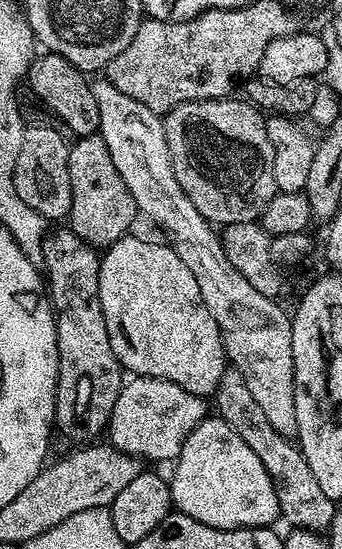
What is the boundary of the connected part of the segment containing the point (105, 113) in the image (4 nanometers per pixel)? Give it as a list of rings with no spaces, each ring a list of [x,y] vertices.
[[[106,80],[91,82],[93,100],[97,100],[99,113],[99,135],[105,140],[105,148],[109,148],[109,156],[113,156],[113,165],[125,180],[125,188],[135,201],[135,209],[151,222],[156,222],[168,234],[169,244],[185,260],[189,272],[197,280],[197,288],[201,290],[201,300],[205,300],[205,308],[209,308],[209,316],[217,320],[217,328],[221,332],[223,347],[227,353],[228,363],[241,372],[245,384],[253,400],[261,408],[261,413],[269,419],[269,424],[277,428],[277,432],[288,436],[297,435],[297,404],[295,403],[295,369],[293,368],[293,336],[291,335],[291,319],[288,311],[283,311],[276,299],[261,296],[233,264],[223,251],[223,243],[216,227],[207,221],[197,208],[193,208],[193,200],[185,196],[181,184],[177,184],[177,176],[173,176],[173,160],[169,160],[169,144],[165,140],[165,128],[160,115],[154,114],[141,100],[133,100],[113,84]]]

